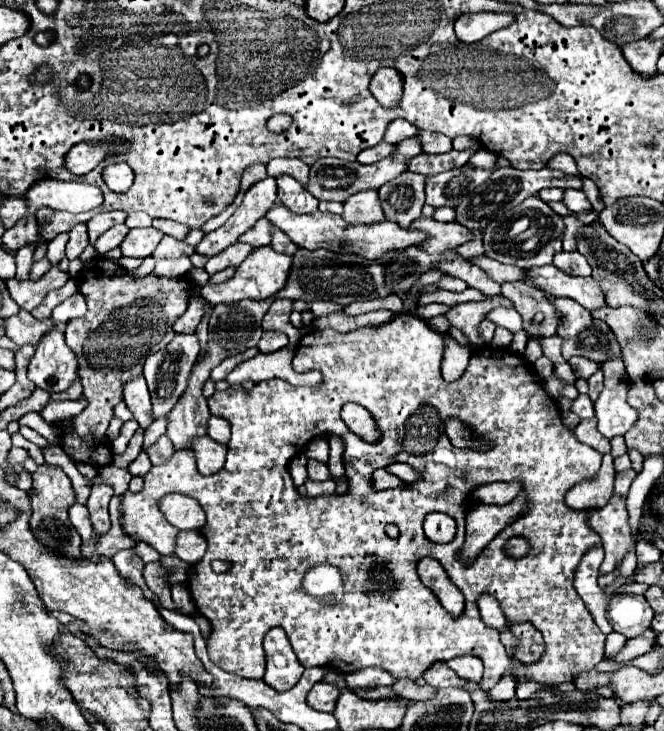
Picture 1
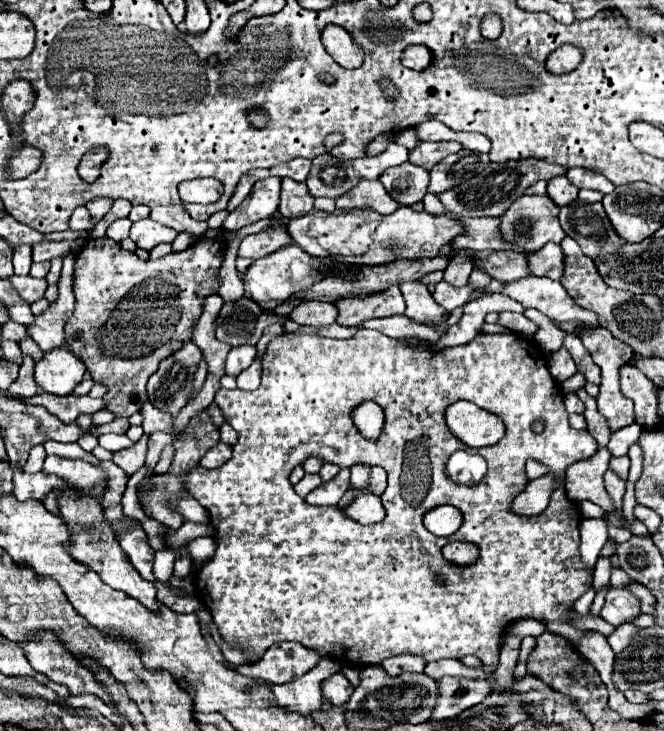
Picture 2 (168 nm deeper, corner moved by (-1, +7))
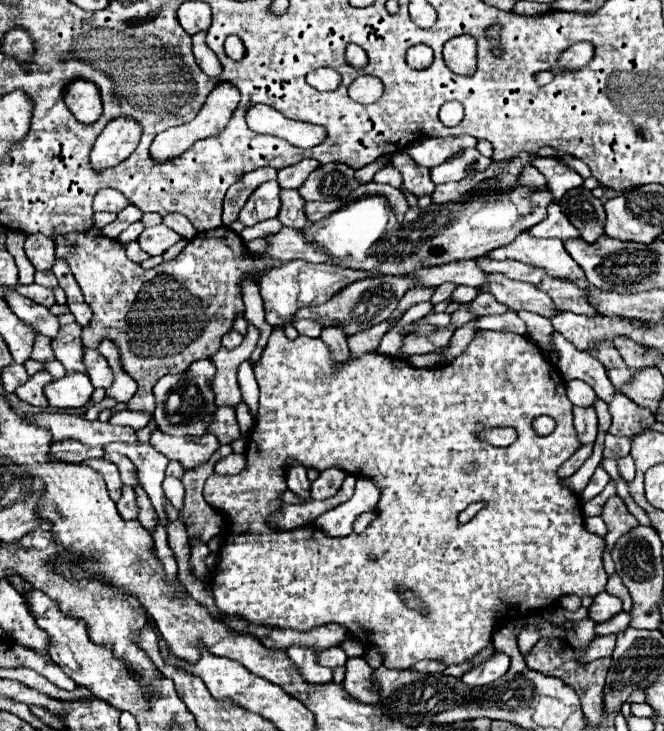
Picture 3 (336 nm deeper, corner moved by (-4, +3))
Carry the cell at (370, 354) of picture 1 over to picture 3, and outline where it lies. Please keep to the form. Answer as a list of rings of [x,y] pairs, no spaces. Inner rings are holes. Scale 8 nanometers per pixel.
[[[276,327],[276,329],[272,331],[270,339],[268,339],[268,345],[266,345],[264,353],[262,353],[262,357],[254,363],[254,375],[256,375],[256,381],[258,381],[258,385],[260,385],[260,409],[258,409],[258,415],[256,415],[254,429],[250,431],[250,437],[248,437],[248,447],[246,447],[248,467],[246,467],[242,473],[238,473],[238,475],[224,475],[224,477],[222,477],[222,475],[216,475],[216,473],[214,473],[212,477],[208,477],[208,481],[206,481],[206,485],[204,485],[204,499],[206,499],[208,505],[214,507],[214,509],[224,517],[224,521],[226,521],[226,529],[224,529],[224,533],[222,533],[224,545],[222,545],[220,551],[218,551],[218,565],[216,565],[216,569],[214,569],[214,573],[212,573],[212,591],[214,591],[216,607],[218,607],[220,611],[246,617],[250,623],[258,623],[258,625],[266,625],[266,627],[280,627],[280,629],[300,629],[300,631],[308,631],[308,629],[314,629],[314,627],[320,627],[320,625],[328,625],[328,623],[340,623],[340,625],[346,627],[354,637],[358,637],[364,645],[376,645],[378,649],[382,649],[382,653],[384,653],[384,657],[386,657],[386,661],[384,661],[386,667],[390,667],[390,669],[408,669],[408,667],[412,667],[414,663],[418,663],[418,661],[422,661],[422,659],[442,659],[446,665],[462,663],[462,661],[474,657],[474,655],[476,655],[478,651],[482,651],[484,647],[488,647],[488,643],[490,643],[490,639],[492,639],[492,633],[496,631],[496,627],[498,627],[502,621],[508,621],[508,619],[512,619],[512,617],[516,619],[516,617],[532,615],[532,613],[536,613],[538,609],[552,607],[552,605],[556,605],[558,599],[564,597],[564,595],[594,597],[594,595],[598,595],[600,591],[604,591],[606,579],[608,579],[608,575],[606,575],[606,571],[604,571],[604,567],[602,567],[604,539],[598,537],[598,535],[594,535],[594,533],[590,533],[590,531],[584,527],[584,513],[582,513],[582,501],[580,501],[580,497],[578,497],[576,493],[572,493],[570,489],[566,489],[566,487],[560,483],[560,477],[556,475],[558,467],[560,467],[566,459],[570,459],[570,457],[578,451],[578,447],[580,447],[580,441],[578,441],[576,431],[574,431],[574,425],[572,425],[572,407],[574,407],[574,405],[572,405],[572,403],[568,401],[568,397],[566,397],[566,385],[564,385],[564,379],[560,377],[558,369],[554,367],[554,363],[552,363],[550,359],[546,359],[546,355],[542,353],[542,349],[540,349],[532,339],[528,339],[528,337],[524,337],[524,335],[518,335],[518,333],[478,331],[460,357],[452,359],[452,363],[438,365],[438,367],[434,367],[434,369],[418,369],[418,367],[412,367],[406,359],[388,357],[388,355],[380,355],[380,353],[366,353],[366,355],[362,355],[362,357],[352,357],[348,363],[344,363],[344,365],[340,365],[340,367],[334,369],[334,363],[332,363],[332,359],[330,359],[330,351],[328,351],[328,347],[322,343],[322,339],[298,337],[298,339],[294,339],[294,341],[290,341],[290,339],[284,335],[284,331],[282,331],[280,327]],[[540,415],[548,415],[548,417],[552,417],[552,419],[556,421],[556,431],[550,433],[548,437],[540,437],[540,435],[534,433],[534,429],[532,429],[532,421],[534,421],[536,417],[540,417]],[[488,427],[514,427],[514,429],[518,431],[518,439],[516,439],[510,447],[494,447],[494,445],[484,443],[484,441],[478,439],[478,433],[480,433],[482,429],[488,429]],[[292,461],[300,461],[300,463],[304,463],[304,467],[314,467],[314,469],[318,469],[318,471],[324,471],[324,469],[328,469],[328,467],[338,467],[338,469],[344,469],[344,471],[350,473],[350,475],[372,479],[372,481],[376,483],[376,487],[380,489],[380,501],[378,501],[378,505],[376,505],[376,509],[378,509],[376,519],[374,519],[362,533],[352,533],[352,535],[348,535],[348,537],[344,537],[344,539],[328,537],[328,535],[324,535],[324,533],[322,533],[320,529],[316,529],[316,527],[300,527],[300,529],[292,529],[292,531],[272,529],[272,527],[268,525],[268,517],[270,517],[270,515],[280,507],[280,503],[282,503],[282,501],[280,501],[280,495],[286,491],[286,465],[290,465]],[[476,501],[486,501],[486,507],[484,507],[482,511],[478,511],[468,523],[460,525],[460,523],[458,523],[458,513],[460,513],[464,507],[468,507],[470,503],[476,503]],[[398,585],[404,585],[404,587],[412,589],[412,591],[416,593],[416,597],[420,597],[420,601],[426,603],[428,613],[416,613],[414,609],[408,609],[408,607],[400,601],[400,595],[396,593],[396,587],[398,587]]]

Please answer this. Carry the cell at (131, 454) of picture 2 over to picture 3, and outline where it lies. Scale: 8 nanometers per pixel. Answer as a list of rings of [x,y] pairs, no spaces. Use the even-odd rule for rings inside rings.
[[[134,487],[136,495],[138,495],[138,507],[140,507],[140,515],[138,515],[138,521],[148,529],[148,531],[154,531],[156,525],[158,525],[158,515],[148,499],[148,495],[144,493],[142,487]]]

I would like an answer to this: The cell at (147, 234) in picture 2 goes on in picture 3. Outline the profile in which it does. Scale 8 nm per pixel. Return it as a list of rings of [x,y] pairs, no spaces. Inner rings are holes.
[[[156,225],[156,227],[146,227],[138,237],[138,243],[146,253],[162,255],[168,247],[172,247],[180,239],[182,237],[176,231],[168,229],[166,225]]]

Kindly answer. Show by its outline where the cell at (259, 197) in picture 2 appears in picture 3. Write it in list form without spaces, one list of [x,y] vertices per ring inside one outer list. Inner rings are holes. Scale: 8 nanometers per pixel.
[[[266,181],[262,183],[246,201],[242,213],[240,213],[240,221],[250,227],[256,225],[260,221],[272,219],[278,215],[280,211],[280,187],[278,181]]]

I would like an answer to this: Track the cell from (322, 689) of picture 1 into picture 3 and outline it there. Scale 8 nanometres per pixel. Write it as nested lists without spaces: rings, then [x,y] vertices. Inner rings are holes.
[[[364,657],[348,659],[346,661],[346,679],[344,689],[364,703],[380,703],[380,693],[376,691],[376,685],[372,681],[374,669],[366,663]]]

